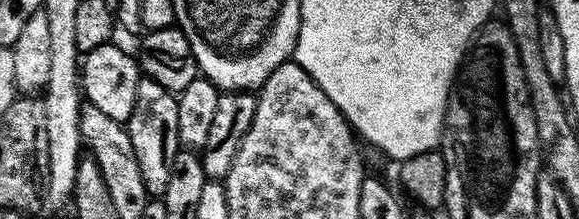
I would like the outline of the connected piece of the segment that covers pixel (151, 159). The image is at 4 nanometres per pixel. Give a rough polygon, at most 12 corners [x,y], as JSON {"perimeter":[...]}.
{"perimeter":[[142,78],[127,121],[150,197],[179,151],[177,96]]}

